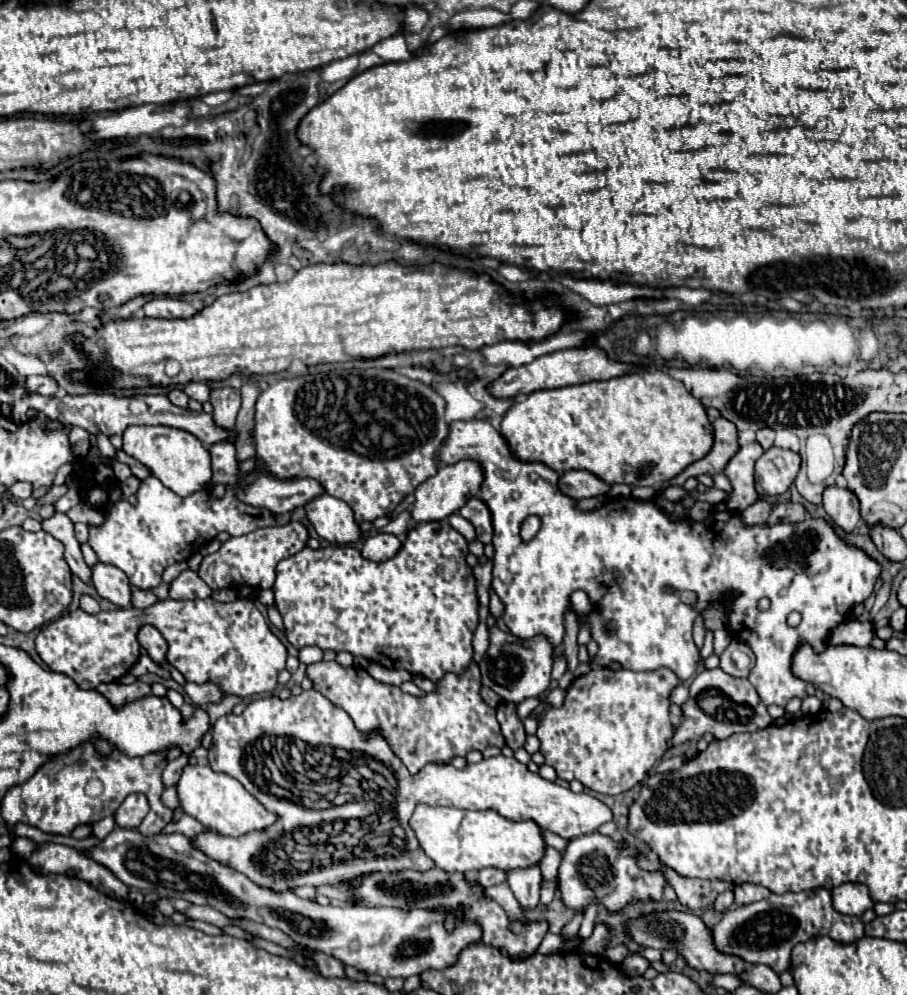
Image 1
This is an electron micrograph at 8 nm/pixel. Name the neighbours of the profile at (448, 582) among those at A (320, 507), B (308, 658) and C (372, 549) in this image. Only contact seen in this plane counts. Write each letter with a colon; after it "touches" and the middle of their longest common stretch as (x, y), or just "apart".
A: touches (340, 544)
B: touches (312, 645)
C: touches (385, 559)

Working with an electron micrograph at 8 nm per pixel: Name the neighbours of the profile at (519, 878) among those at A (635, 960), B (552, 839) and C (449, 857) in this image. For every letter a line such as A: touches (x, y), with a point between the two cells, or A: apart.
A: apart
B: apart
C: touches (522, 868)

